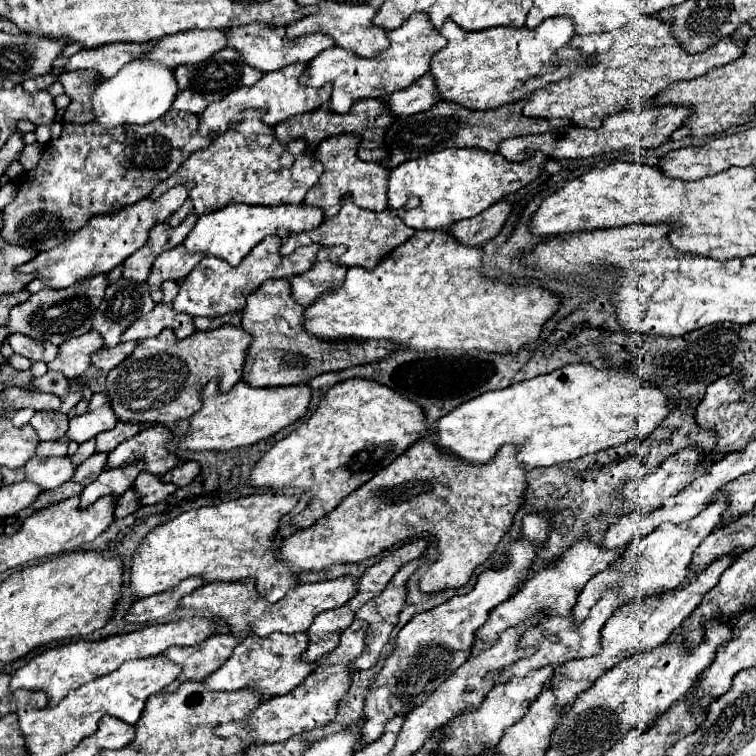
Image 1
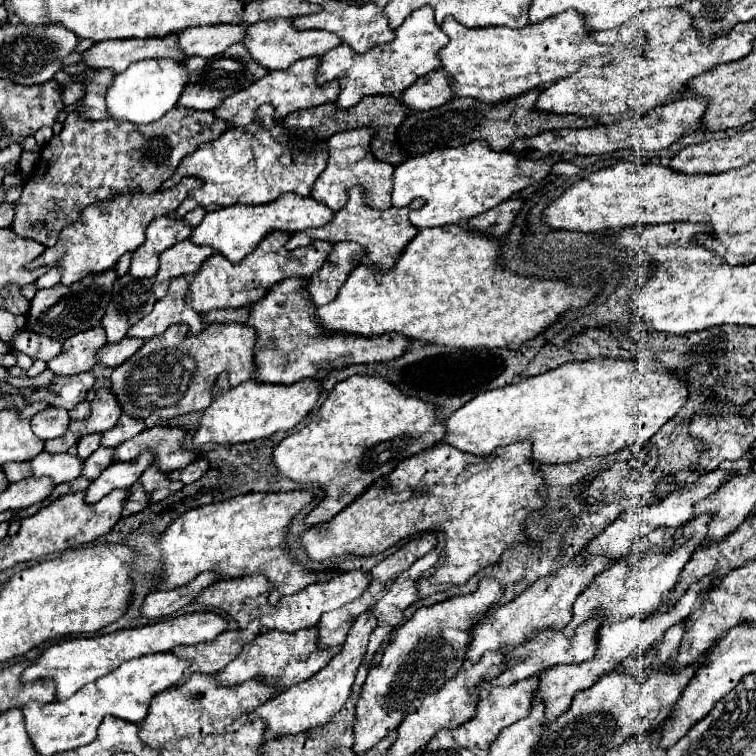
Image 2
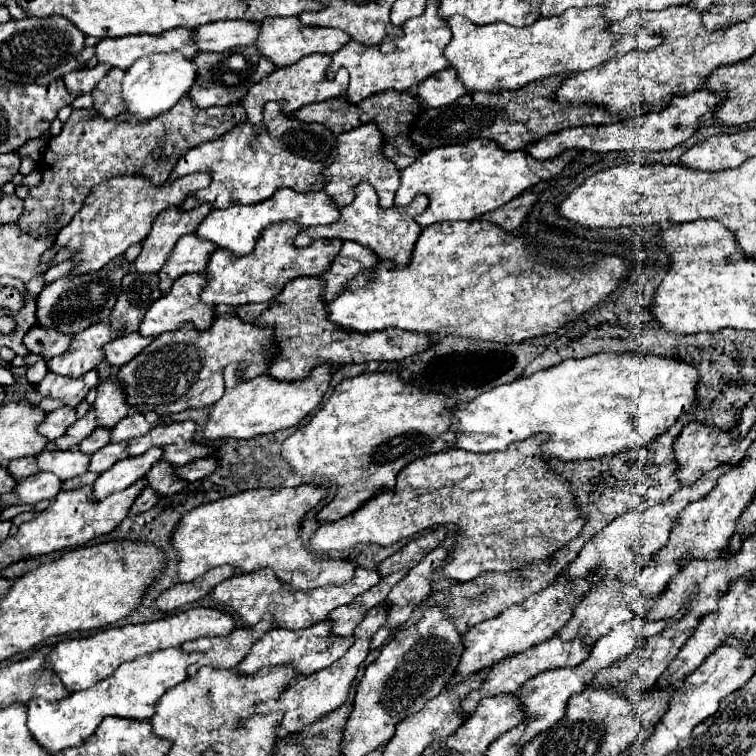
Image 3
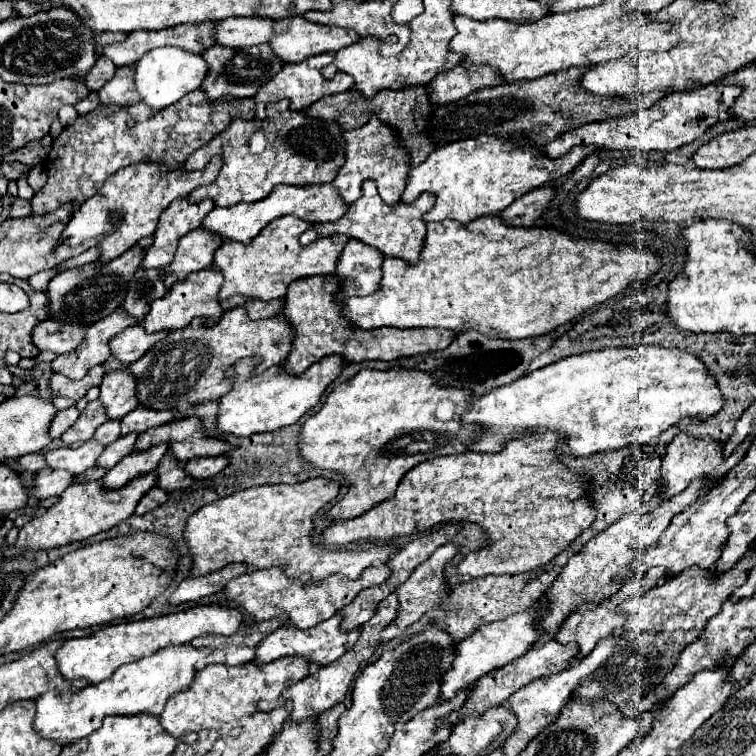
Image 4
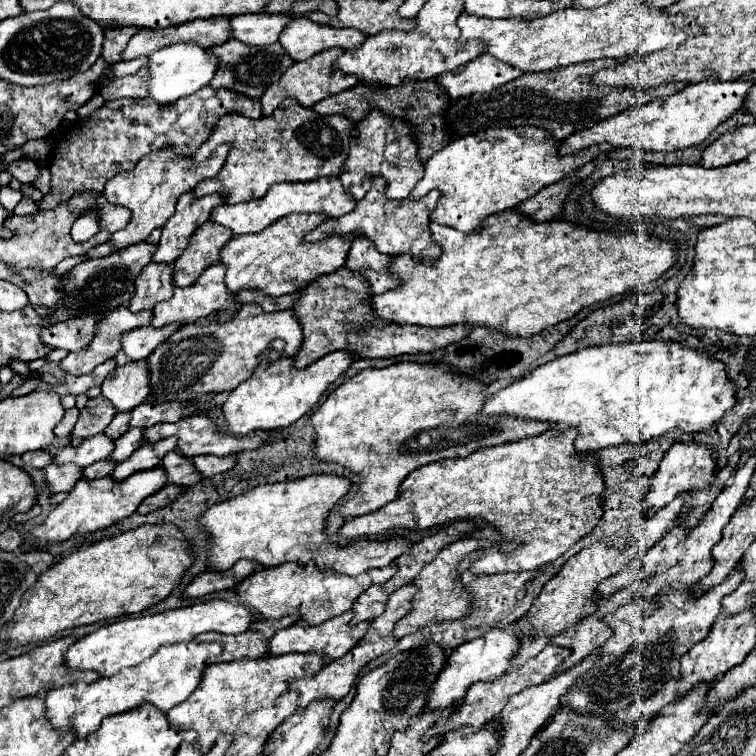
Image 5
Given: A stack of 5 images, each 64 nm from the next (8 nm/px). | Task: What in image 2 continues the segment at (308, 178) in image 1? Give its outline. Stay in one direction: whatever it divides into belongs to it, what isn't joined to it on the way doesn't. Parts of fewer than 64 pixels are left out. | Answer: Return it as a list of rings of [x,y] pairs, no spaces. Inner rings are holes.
[[[262,106],[262,126],[248,124],[238,128],[228,128],[212,144],[198,146],[192,154],[180,160],[178,170],[168,178],[160,190],[174,186],[186,176],[196,176],[204,180],[204,186],[192,190],[186,200],[178,206],[176,218],[182,218],[186,212],[202,206],[208,212],[226,208],[232,204],[268,204],[274,202],[284,192],[294,192],[298,196],[310,196],[314,182],[328,164],[328,144],[326,140],[316,138],[314,130],[284,128],[280,120],[272,118],[274,108]],[[282,154],[290,156],[290,166],[280,162]]]

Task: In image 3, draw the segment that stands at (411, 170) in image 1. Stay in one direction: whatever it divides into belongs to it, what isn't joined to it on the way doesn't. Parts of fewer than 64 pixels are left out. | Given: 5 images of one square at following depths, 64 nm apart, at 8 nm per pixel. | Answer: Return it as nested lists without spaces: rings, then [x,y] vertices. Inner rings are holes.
[[[488,138],[434,148],[402,170],[402,184],[396,192],[394,202],[396,206],[408,206],[416,194],[426,194],[430,198],[430,206],[424,214],[416,216],[416,222],[420,226],[430,226],[444,220],[476,220],[482,214],[508,204],[526,188],[554,178],[564,168],[568,168],[570,162],[576,160],[576,154],[580,152],[572,148],[552,160],[536,160],[524,150],[506,152]]]

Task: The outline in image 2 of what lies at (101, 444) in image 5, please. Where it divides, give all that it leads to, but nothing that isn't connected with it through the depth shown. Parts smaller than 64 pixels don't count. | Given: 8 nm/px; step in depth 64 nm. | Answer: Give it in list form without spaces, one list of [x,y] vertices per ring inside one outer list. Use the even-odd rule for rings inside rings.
[[[40,452],[38,456],[32,458],[32,468],[34,476],[50,476],[54,484],[70,482],[80,476],[84,466],[84,460],[78,456],[72,456],[68,452],[64,454],[50,454],[50,452]]]

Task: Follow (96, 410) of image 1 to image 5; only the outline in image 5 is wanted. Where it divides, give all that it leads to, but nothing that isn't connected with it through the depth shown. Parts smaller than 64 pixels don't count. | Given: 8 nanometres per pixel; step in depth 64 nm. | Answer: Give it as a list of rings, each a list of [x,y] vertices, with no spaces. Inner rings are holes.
[[[148,360],[128,362],[118,366],[102,384],[102,394],[114,404],[118,412],[128,412],[150,396]]]

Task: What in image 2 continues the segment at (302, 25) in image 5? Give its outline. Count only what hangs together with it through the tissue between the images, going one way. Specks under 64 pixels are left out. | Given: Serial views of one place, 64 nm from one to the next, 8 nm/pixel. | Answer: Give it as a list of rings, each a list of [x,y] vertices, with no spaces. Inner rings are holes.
[[[286,18],[250,24],[248,34],[244,38],[244,44],[250,50],[252,58],[256,58],[256,62],[268,70],[284,70],[292,66],[296,60],[302,60],[308,56],[322,56],[324,52],[340,46],[340,42],[342,38],[328,30],[296,30],[292,26],[292,20],[286,20]]]

